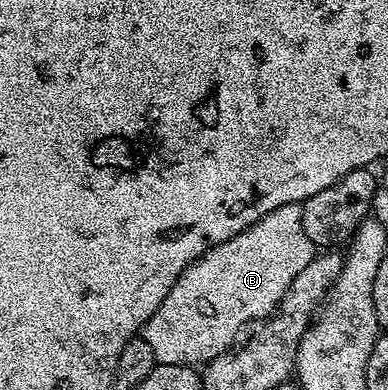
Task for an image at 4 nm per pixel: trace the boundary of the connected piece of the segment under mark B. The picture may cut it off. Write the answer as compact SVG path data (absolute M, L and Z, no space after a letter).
M301 204L279 206L279 210L271 210L261 216L259 222L252 224L245 232L235 234L235 238L208 248L199 259L187 265L183 274L177 275L175 286L171 286L159 310L155 310L155 314L151 314L145 323L143 335L157 363L204 366L216 356L230 351L235 344L233 339L240 334L244 324L252 320L264 321L277 311L277 305L287 294L291 282L295 282L299 270L310 264L314 255L315 246L303 230Z

